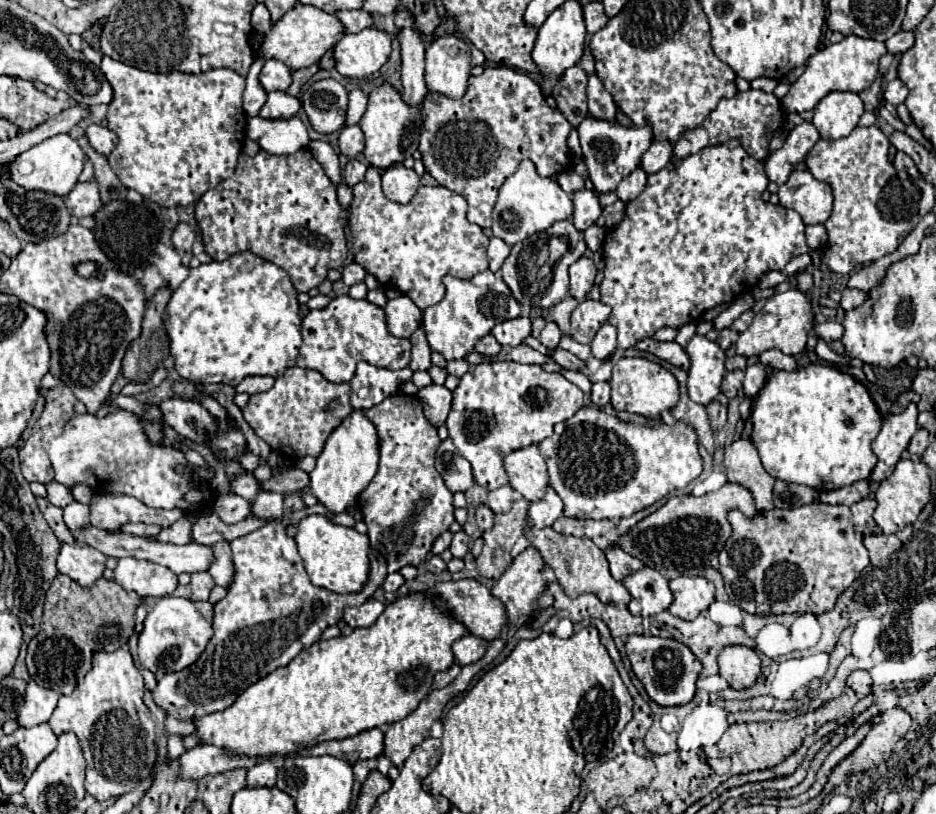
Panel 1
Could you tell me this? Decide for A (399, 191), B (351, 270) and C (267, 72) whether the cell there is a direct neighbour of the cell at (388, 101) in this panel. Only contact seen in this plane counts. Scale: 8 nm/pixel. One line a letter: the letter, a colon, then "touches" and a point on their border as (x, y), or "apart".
A: touches (393, 164)
B: apart
C: apart

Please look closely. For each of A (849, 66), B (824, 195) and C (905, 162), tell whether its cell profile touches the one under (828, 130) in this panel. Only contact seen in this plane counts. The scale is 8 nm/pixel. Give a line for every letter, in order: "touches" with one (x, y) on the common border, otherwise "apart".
A: touches (832, 92)
B: apart
C: apart

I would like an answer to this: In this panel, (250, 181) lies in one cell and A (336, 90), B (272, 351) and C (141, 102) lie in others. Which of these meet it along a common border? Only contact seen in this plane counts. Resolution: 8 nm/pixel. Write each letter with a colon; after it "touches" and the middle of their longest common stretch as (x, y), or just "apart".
A: apart
B: touches (262, 258)
C: touches (221, 181)

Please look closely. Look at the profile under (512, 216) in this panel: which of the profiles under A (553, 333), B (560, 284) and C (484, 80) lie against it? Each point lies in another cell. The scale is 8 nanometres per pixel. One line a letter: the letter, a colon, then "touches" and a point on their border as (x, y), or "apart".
A: apart
B: touches (540, 231)
C: touches (512, 174)

